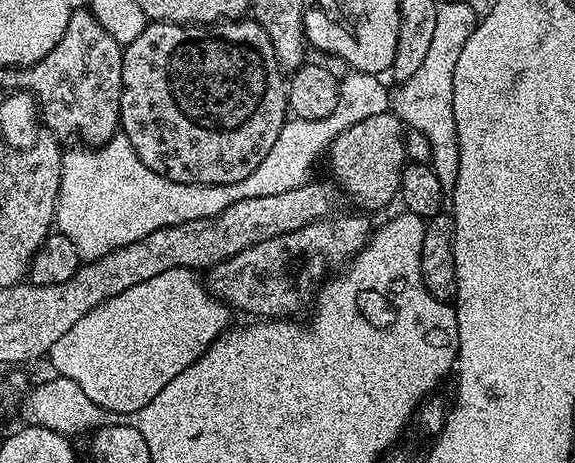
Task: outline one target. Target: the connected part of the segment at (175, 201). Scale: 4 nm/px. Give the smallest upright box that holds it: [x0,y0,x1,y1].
[54,71,392,251]

